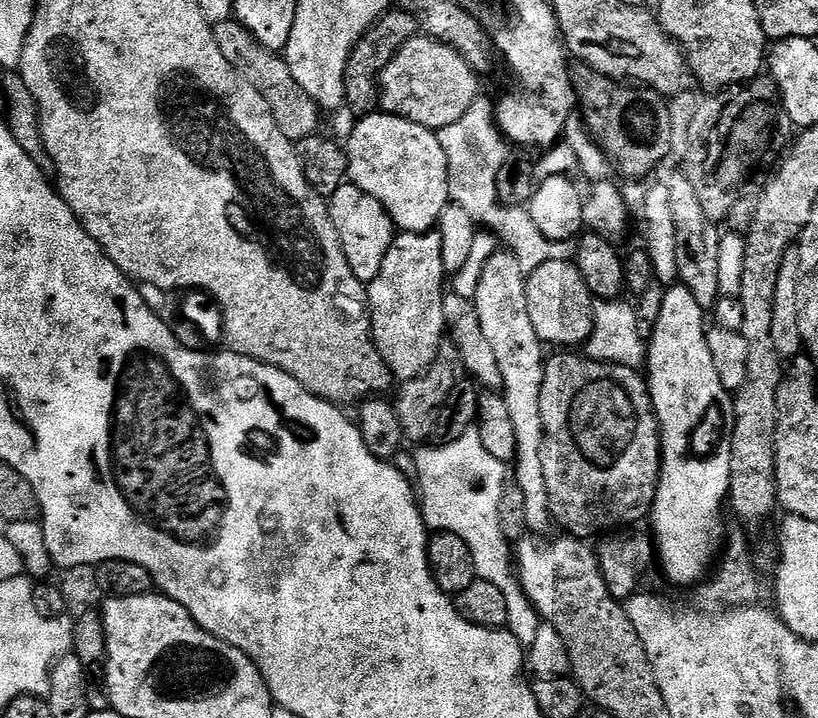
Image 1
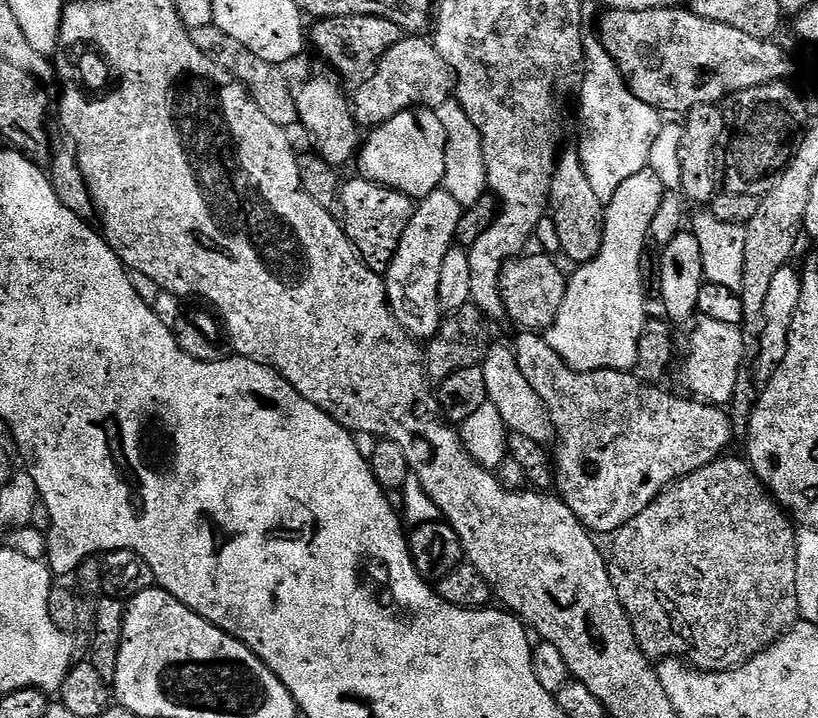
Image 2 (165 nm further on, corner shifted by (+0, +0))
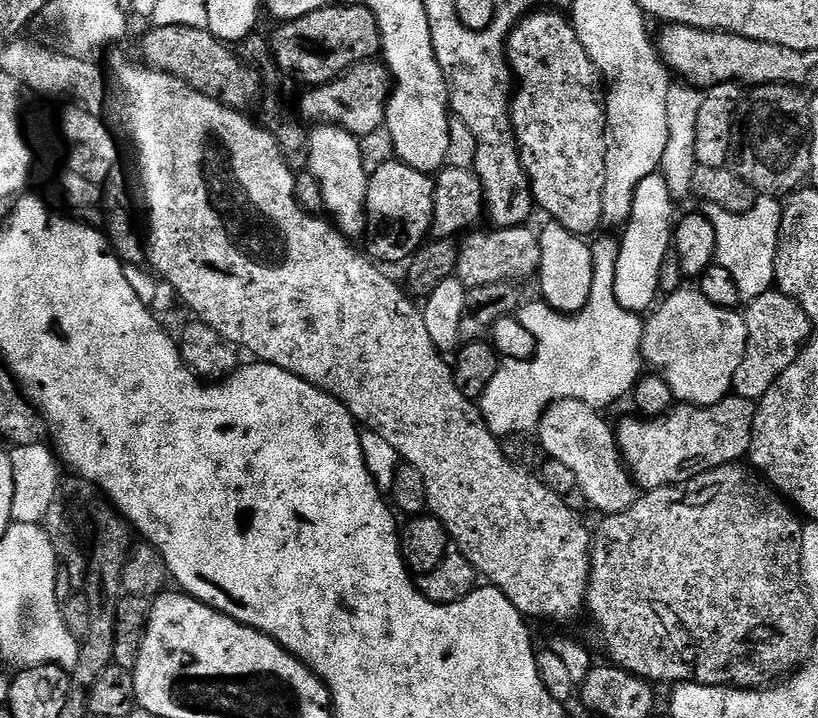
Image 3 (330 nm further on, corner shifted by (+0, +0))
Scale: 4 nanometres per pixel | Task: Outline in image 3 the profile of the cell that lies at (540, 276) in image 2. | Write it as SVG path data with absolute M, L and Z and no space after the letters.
M521 226L518 228L493 227L491 229L492 232L469 231L463 237L465 240L459 241L458 244L455 275L467 289L481 288L491 284L507 285L509 282L512 282L508 280L528 280L531 276L533 279L540 271L540 237L535 231L531 232L530 229L531 227Z

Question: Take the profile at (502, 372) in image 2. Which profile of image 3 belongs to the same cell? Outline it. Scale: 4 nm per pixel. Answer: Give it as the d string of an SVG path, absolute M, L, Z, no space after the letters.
M560 400L541 414L538 437L548 460L557 460L567 469L574 470L589 509L597 508L600 514L624 512L638 499L638 488L616 445L613 425L608 425L600 416L603 415L588 404Z

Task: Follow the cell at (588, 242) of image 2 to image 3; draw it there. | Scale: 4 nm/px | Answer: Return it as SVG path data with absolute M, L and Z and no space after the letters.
M529 14L513 28L508 35L506 45L506 55L508 66L512 69L515 80L514 95L510 105L512 113L512 133L516 136L516 146L520 150L520 161L524 163L524 172L528 175L528 181L532 187L532 199L535 207L544 212L549 212L551 219L557 224L561 224L566 230L570 230L574 235L581 238L591 237L591 232L596 227L604 224L604 215L602 214L602 194L604 193L604 183L606 182L606 158L608 157L608 113L606 111L606 88L602 83L602 77L596 71L594 62L582 50L582 42L578 42L578 34L572 28L572 21L567 15L556 14L560 16L536 16L540 14Z

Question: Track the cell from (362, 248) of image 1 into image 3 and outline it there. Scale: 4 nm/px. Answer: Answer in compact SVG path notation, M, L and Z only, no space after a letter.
M389 158L385 164L378 165L376 169L373 167L368 177L364 207L367 255L381 265L403 265L411 260L421 245L429 239L435 193L436 186L431 175L414 170L400 160Z

